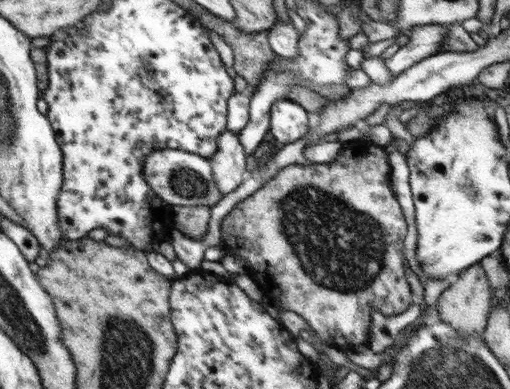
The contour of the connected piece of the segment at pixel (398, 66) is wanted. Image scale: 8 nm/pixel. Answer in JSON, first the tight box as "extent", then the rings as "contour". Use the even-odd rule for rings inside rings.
{"extent":[383,24,448,76],"contour":[[[436,24],[419,25],[411,32],[411,39],[408,43],[400,46],[392,57],[383,60],[389,73],[393,76],[398,76],[401,72],[411,68],[412,65],[439,53],[445,44],[448,27]]]}

